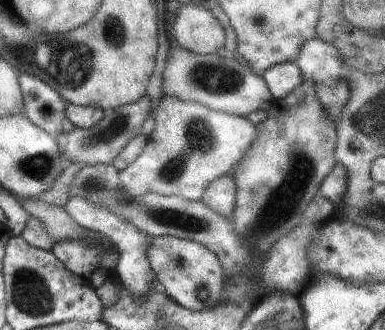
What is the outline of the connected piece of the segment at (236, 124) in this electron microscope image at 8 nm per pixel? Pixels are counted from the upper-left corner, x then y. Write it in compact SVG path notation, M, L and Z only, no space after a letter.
M168 93L162 95L152 118L155 130L144 151L119 172L119 182L130 198L153 193L201 201L209 185L221 177L232 175L259 137L257 126L246 117L214 111Z

